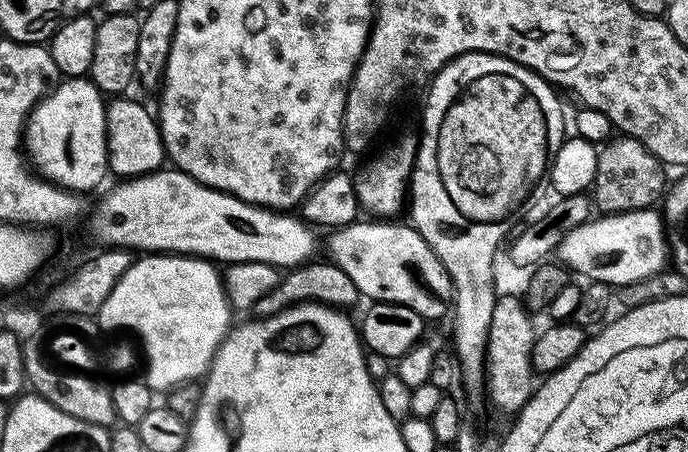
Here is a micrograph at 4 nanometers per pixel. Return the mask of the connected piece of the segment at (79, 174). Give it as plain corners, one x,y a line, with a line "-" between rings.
64,78
59,81
42,99
32,107
32,112
28,116
28,123
24,126
24,135
22,137
22,147
26,153
27,159
30,161
31,167
35,169
39,175
43,176
45,180
51,180
57,188
66,188
70,192
77,194
85,194
91,188
96,188
104,180
104,175
109,175
110,169
108,167
108,134
106,132
106,110
108,109
106,103
105,93
101,92
98,85
93,84
88,78

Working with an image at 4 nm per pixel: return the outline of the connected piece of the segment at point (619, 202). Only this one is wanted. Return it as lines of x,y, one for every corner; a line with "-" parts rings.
623,134
609,139
596,154
596,176
592,179
590,189
595,211
600,214
615,214
639,212
653,207
666,188
663,171
665,169
658,157
650,154
650,150
642,146
642,142

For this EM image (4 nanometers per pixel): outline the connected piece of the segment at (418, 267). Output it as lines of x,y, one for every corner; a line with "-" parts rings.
357,220
346,227
333,229
326,242
329,260
345,270
367,301
409,306
428,322
445,315
454,289
449,272
432,247
409,223
372,221

